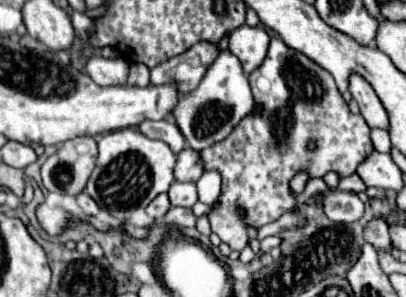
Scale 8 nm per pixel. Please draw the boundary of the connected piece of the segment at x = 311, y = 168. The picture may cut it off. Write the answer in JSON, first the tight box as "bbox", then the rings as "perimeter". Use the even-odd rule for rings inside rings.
{"bbox":[199,40,373,250],"perimeter":[[[271,40],[267,58],[257,70],[249,74],[249,84],[259,112],[245,116],[233,134],[225,138],[225,142],[217,142],[217,146],[209,146],[199,154],[205,170],[217,170],[221,174],[221,194],[207,212],[207,218],[211,232],[215,232],[221,242],[229,244],[231,250],[245,248],[247,226],[261,228],[263,224],[275,222],[283,212],[287,212],[287,208],[297,206],[289,182],[299,172],[307,172],[309,178],[323,178],[327,172],[337,172],[343,180],[355,174],[357,166],[373,152],[367,122],[361,118],[361,114],[353,114],[349,110],[347,102],[335,86],[333,76],[305,54],[289,48],[283,40]]]}

